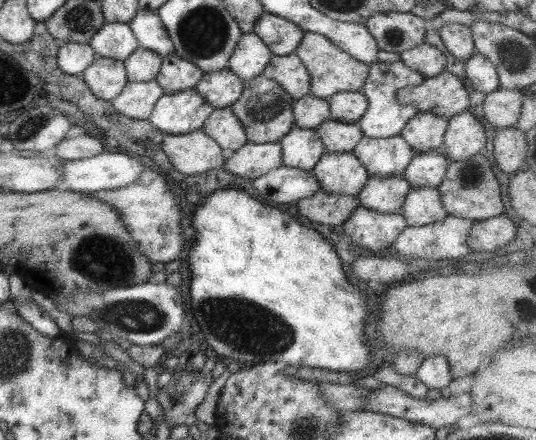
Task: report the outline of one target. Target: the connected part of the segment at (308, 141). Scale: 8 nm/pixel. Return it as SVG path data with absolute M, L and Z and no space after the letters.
M292 127L279 141L282 165L310 172L324 154L317 132Z

